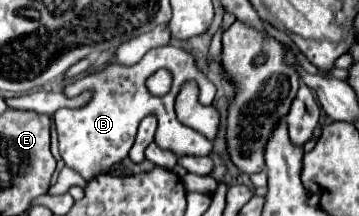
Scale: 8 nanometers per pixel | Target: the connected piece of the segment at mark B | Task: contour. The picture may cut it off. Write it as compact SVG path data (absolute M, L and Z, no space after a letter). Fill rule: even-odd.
M159 46L149 50L137 64L123 66L123 64L109 64L107 68L99 72L89 72L83 78L77 78L75 82L67 84L63 88L63 94L67 98L73 98L81 94L83 90L93 90L93 98L87 106L79 108L59 108L55 118L55 128L59 134L59 154L65 162L65 166L79 172L85 180L93 180L99 174L105 174L111 170L113 164L125 160L129 154L137 134L137 124L149 116L155 114L159 120L157 132L155 132L155 144L163 150L173 152L177 158L183 156L209 156L213 150L213 144L199 136L199 132L189 130L187 126L181 126L181 122L175 118L175 94L179 92L181 84L187 80L195 80L199 84L199 92L205 104L211 104L215 98L215 84L197 68L195 58L177 46ZM157 70L169 70L173 76L173 86L165 96L153 96L147 88L147 78L155 74Z

